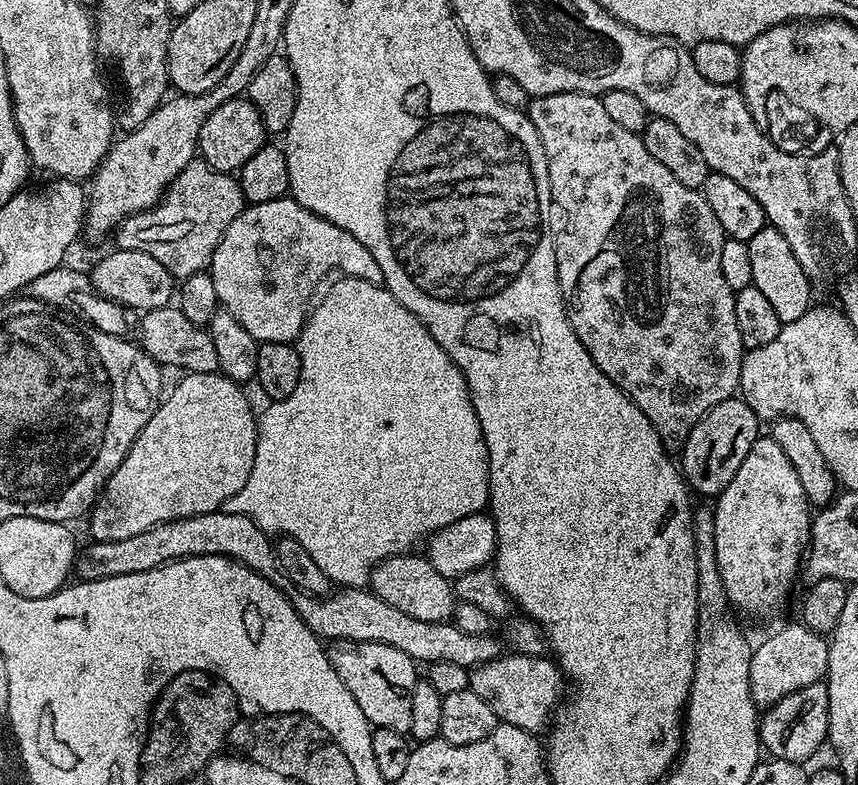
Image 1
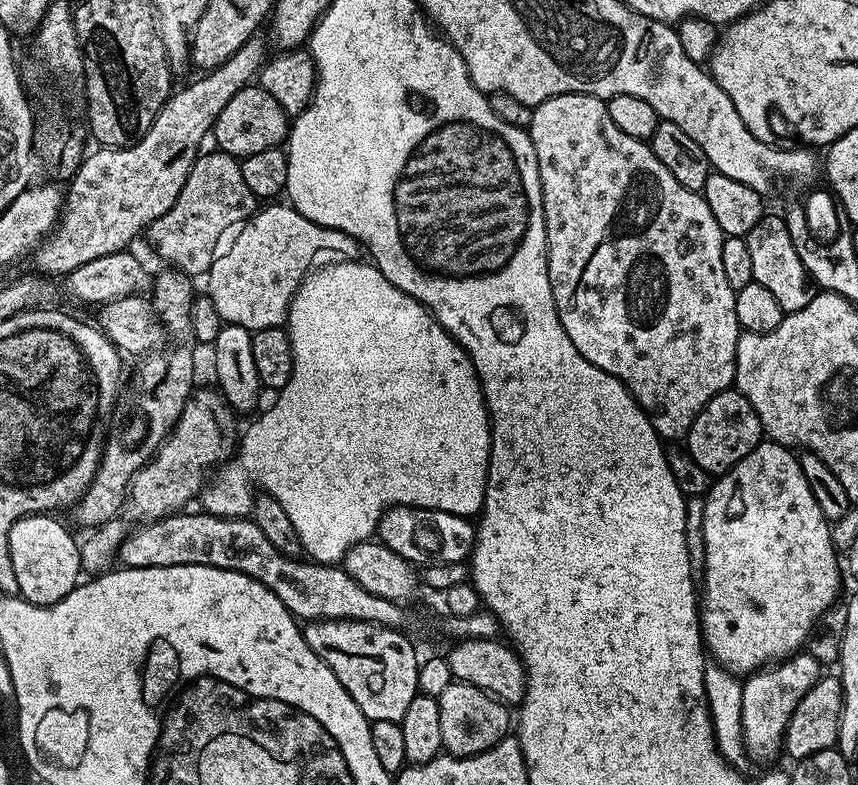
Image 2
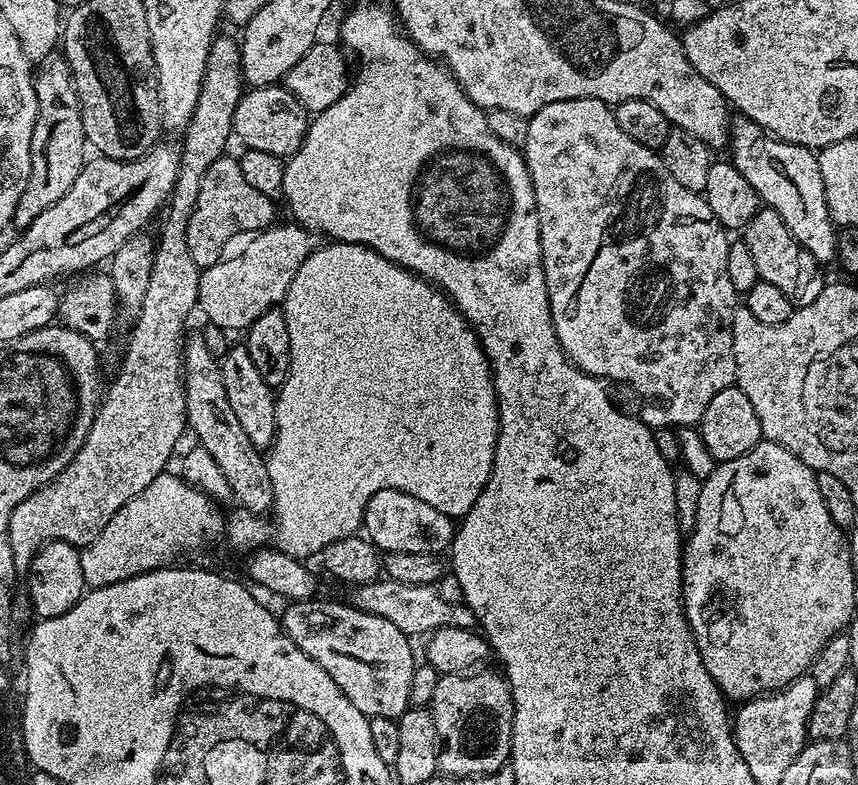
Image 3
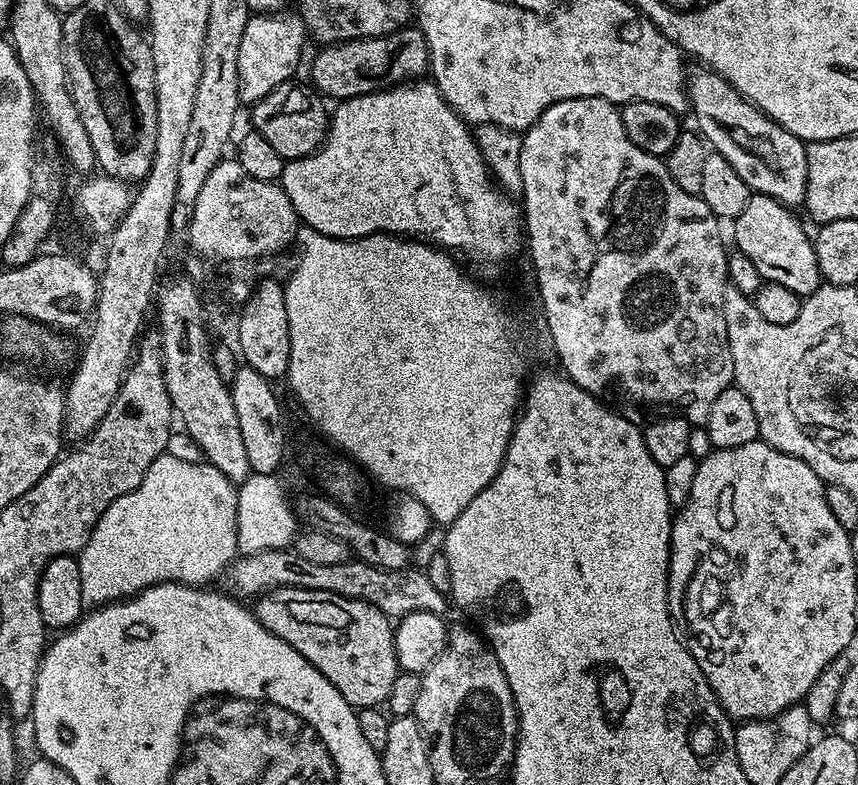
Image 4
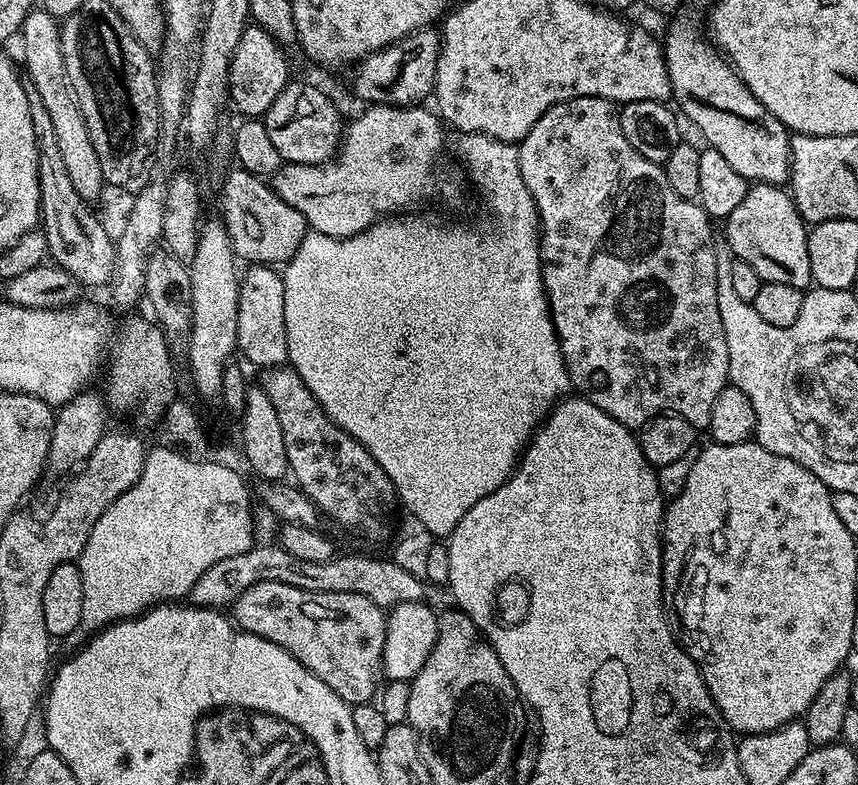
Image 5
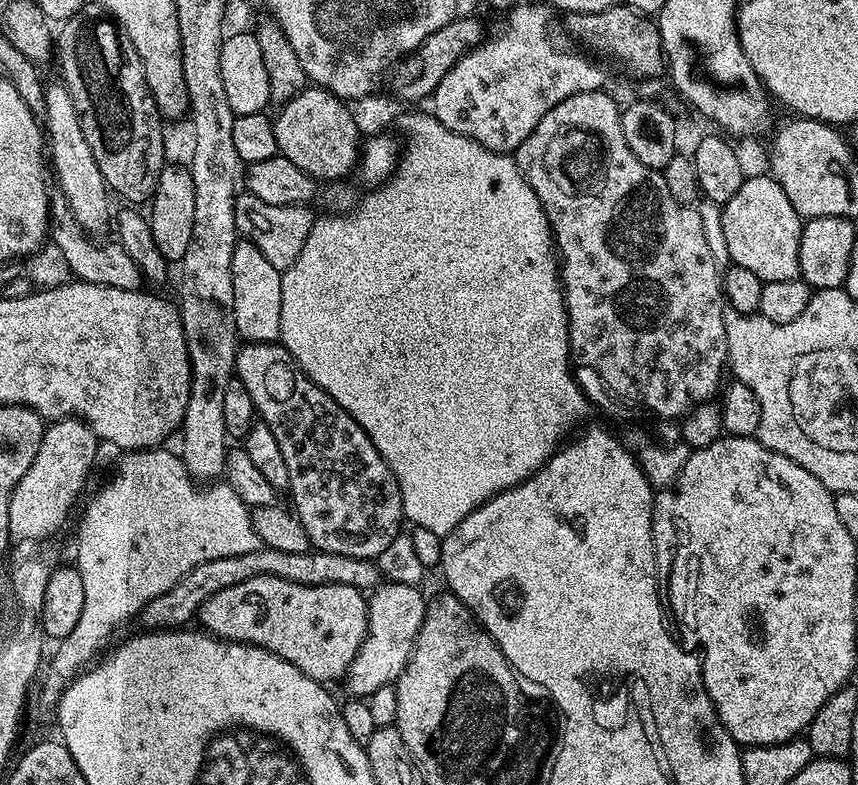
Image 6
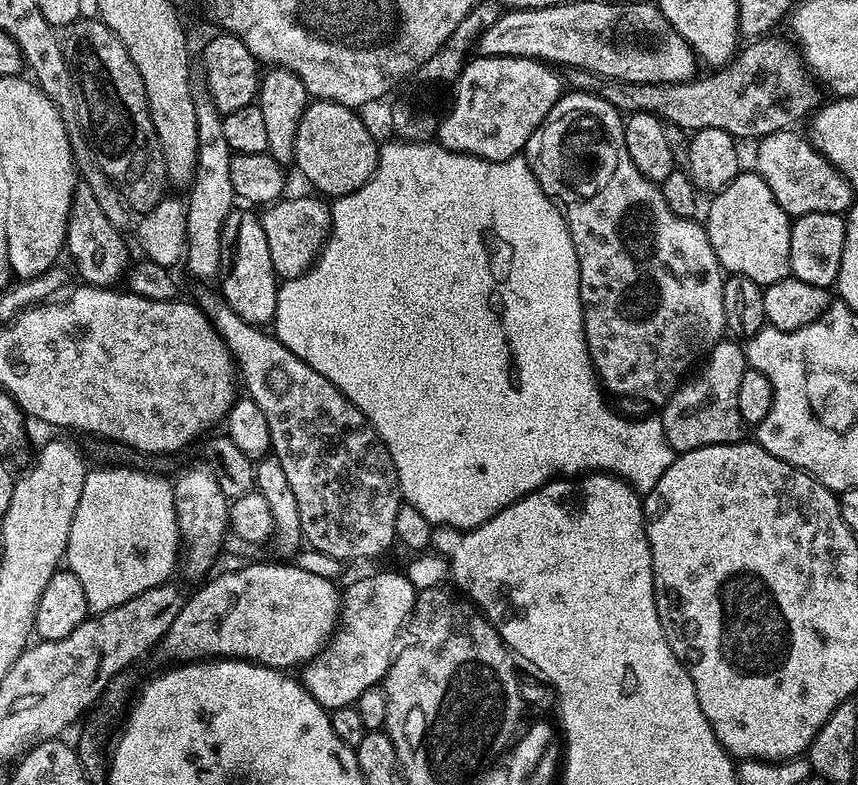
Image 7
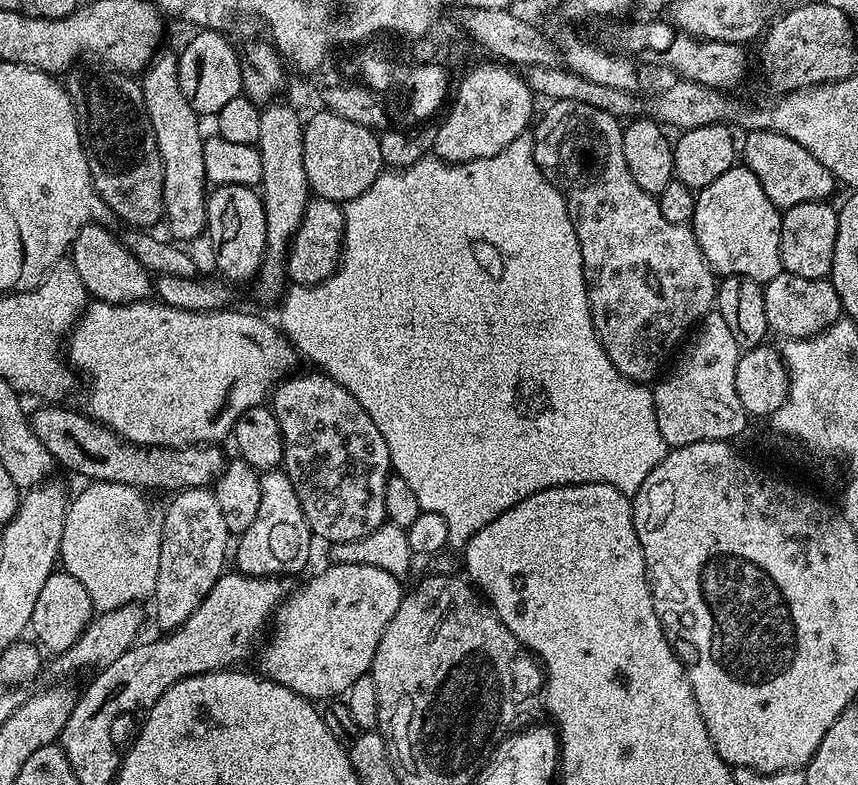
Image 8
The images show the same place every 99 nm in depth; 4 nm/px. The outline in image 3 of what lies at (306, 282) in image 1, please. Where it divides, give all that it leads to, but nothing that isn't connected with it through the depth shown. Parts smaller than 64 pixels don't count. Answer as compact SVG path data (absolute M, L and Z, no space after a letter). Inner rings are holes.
M295 222L280 223L255 233L241 252L225 255L214 266L201 271L196 303L199 311L204 311L207 323L225 330L247 330L259 316L283 301L290 282L294 282L294 274L298 274L298 266L316 251L318 236Z

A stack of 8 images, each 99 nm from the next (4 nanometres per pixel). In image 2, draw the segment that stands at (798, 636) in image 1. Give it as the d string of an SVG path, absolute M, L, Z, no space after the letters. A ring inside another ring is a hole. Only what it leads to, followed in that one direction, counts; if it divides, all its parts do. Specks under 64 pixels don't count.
M801 650L795 656L788 656L771 666L765 666L759 672L753 672L743 681L742 690L742 738L744 750L749 761L756 764L768 764L776 755L781 755L784 747L784 731L790 722L790 714L794 714L794 706L806 698L806 690L814 686L822 675L820 661L814 659L809 652Z

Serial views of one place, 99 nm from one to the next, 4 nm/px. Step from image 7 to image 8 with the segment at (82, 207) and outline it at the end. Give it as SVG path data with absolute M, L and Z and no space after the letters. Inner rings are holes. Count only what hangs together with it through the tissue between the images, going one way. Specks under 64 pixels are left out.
M87 224L72 241L70 263L82 278L82 286L93 301L105 300L108 304L134 304L144 302L153 295L154 280L130 254L130 250L118 236L103 224Z

